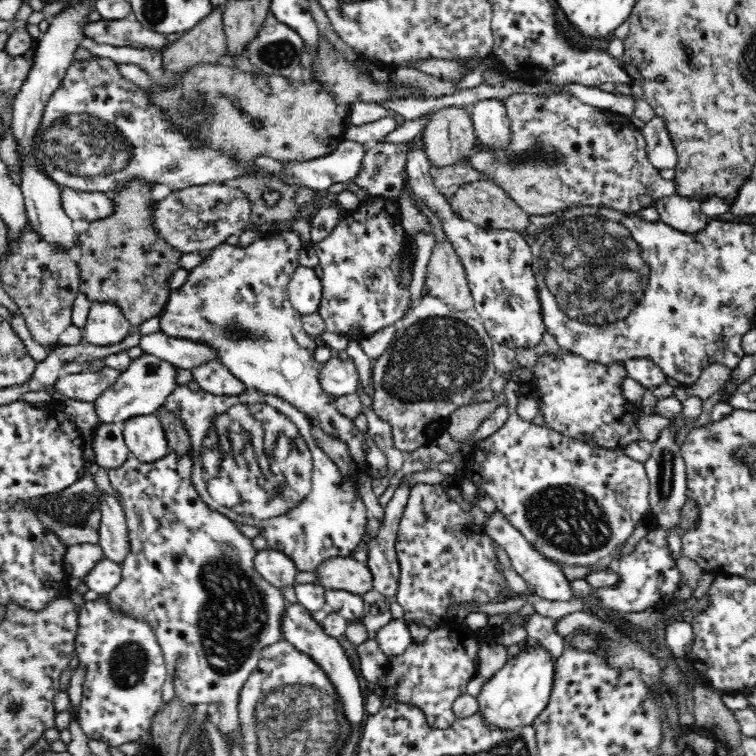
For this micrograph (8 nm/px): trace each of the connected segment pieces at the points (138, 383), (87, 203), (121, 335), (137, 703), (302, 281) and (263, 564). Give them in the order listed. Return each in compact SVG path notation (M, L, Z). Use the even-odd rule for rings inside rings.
M146 353L134 359L114 383L94 402L100 424L124 423L138 415L154 414L179 386L176 383L176 368L169 362Z
M62 187L61 203L65 213L72 220L92 222L106 218L113 213L112 199L109 194L103 192L88 192Z
M96 302L90 304L89 311L86 326L81 330L84 344L116 344L134 332L135 327L124 317L119 306Z
M106 596L82 603L78 618L75 654L87 668L78 714L80 727L88 739L119 749L151 731L152 716L162 706L161 688L167 677L163 652L146 621L112 610Z
M300 266L287 287L289 302L303 316L316 312L321 304L323 285L312 268Z
M270 548L258 551L253 563L264 580L279 589L292 587L299 573L289 555Z

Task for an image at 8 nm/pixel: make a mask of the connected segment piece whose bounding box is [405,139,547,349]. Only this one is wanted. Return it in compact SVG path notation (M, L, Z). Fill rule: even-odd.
M418 139L409 141L405 168L406 182L442 222L445 238L454 247L466 270L466 279L474 299L473 311L480 315L486 333L495 344L512 349L536 348L547 331L538 284L532 270L532 249L526 241L526 236L512 229L482 228L456 215L448 197L440 195L440 191L436 189L434 179L430 175L430 166Z

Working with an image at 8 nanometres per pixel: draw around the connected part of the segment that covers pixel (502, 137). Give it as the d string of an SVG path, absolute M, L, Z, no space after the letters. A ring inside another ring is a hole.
M486 98L478 101L471 119L479 148L502 150L510 144L512 130L506 107L501 99Z

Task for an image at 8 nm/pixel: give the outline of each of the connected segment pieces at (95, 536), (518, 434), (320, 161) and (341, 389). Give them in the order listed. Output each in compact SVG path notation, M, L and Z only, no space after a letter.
M95 465L93 468L90 468L88 474L84 474L82 478L63 491L32 499L27 504L46 529L54 533L60 539L60 542L68 547L84 543L99 544L101 521L99 498L105 492L98 488L94 482L97 470L98 465Z
M512 380L507 383L503 393L507 397L505 405L509 417L499 429L476 445L476 456L470 466L470 470L476 474L468 474L466 457L460 478L473 481L478 494L490 496L513 528L545 557L561 564L596 566L612 555L616 546L630 538L640 520L655 520L648 498L650 481L644 463L630 458L622 449L610 450L561 435L550 427L524 421L516 413L519 384Z
M340 140L339 145L327 155L307 160L307 161L284 161L284 169L282 174L280 173L278 179L282 182L292 186L304 186L310 190L326 190L332 184L338 184L338 182L350 182L354 180L358 172L360 172L360 166L362 166L362 158L366 152L364 143L358 143L351 140Z
M335 354L320 370L320 384L330 396L338 397L356 393L359 386L358 369L352 359L342 360Z

